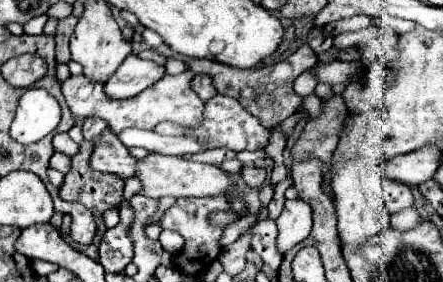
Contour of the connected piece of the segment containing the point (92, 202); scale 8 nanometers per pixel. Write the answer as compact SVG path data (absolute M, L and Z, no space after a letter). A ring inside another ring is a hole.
M80 142L80 150L78 154L72 158L72 168L70 172L64 176L64 184L60 186L60 198L68 198L72 202L80 202L84 204L86 208L90 208L90 212L94 214L94 220L96 220L96 226L98 226L98 232L96 232L96 238L94 242L98 242L102 238L102 234L106 232L106 224L102 220L102 212L116 206L116 202L120 202L122 198L122 180L116 178L116 174L104 174L104 172L96 172L90 168L90 156L92 156L92 142Z

